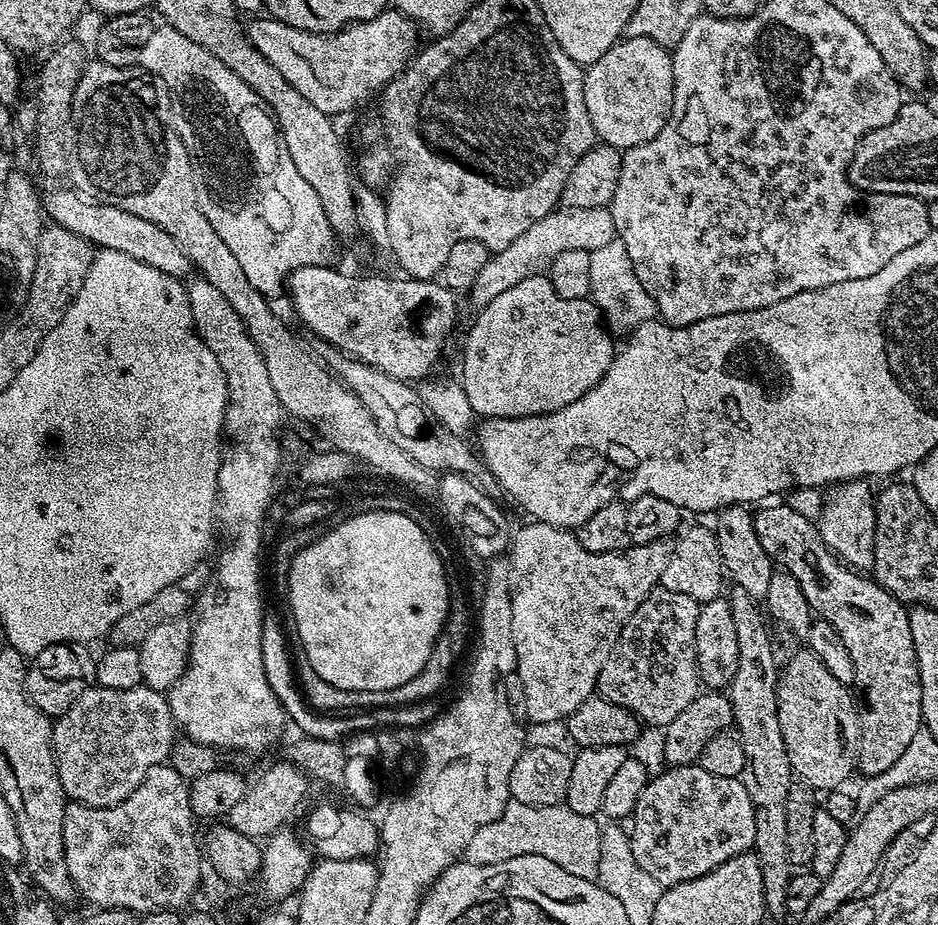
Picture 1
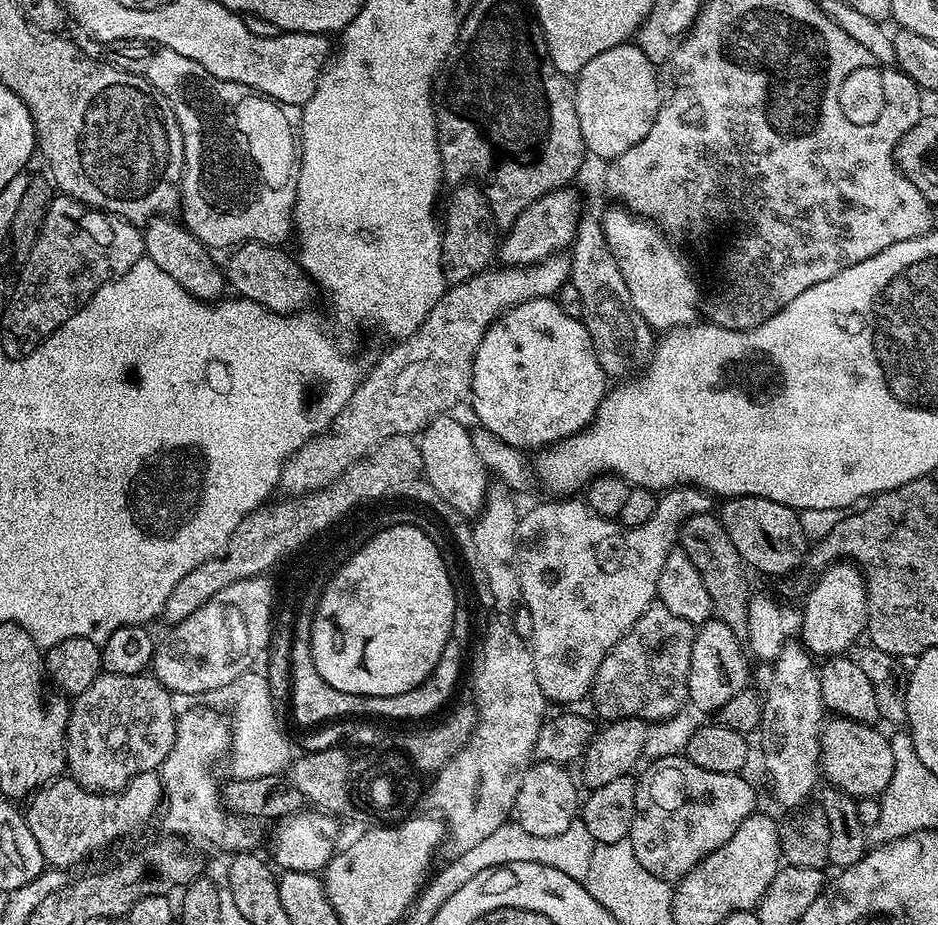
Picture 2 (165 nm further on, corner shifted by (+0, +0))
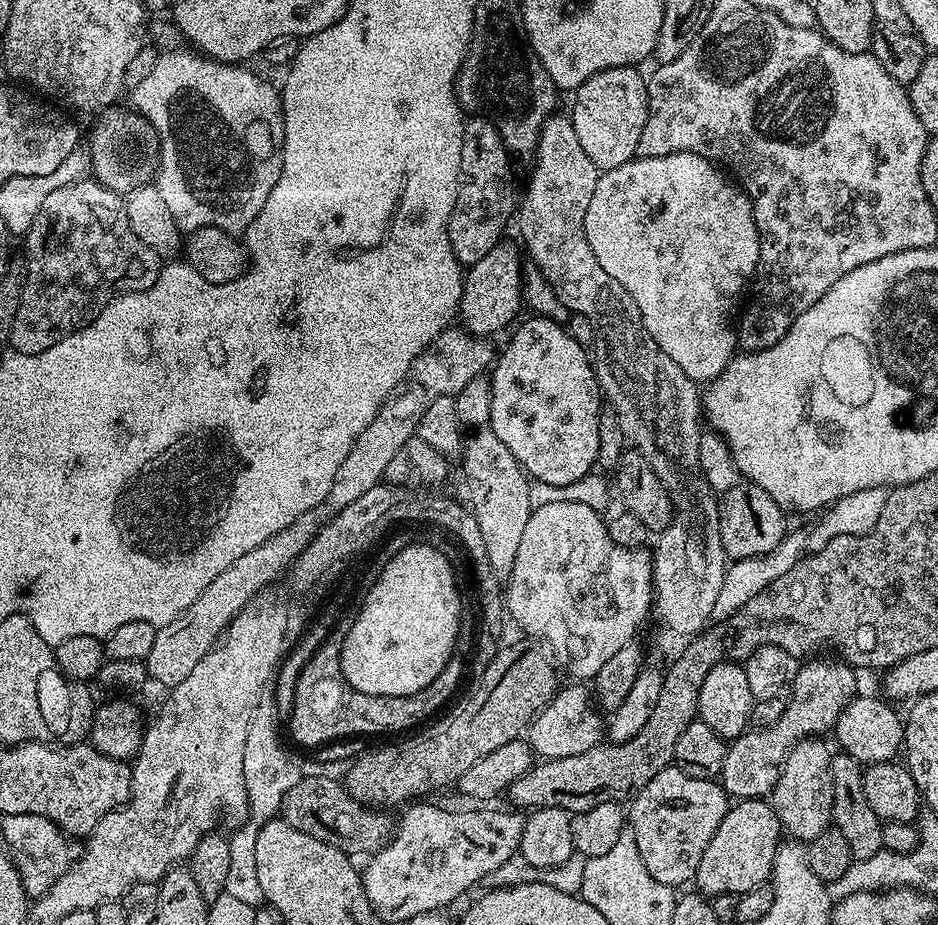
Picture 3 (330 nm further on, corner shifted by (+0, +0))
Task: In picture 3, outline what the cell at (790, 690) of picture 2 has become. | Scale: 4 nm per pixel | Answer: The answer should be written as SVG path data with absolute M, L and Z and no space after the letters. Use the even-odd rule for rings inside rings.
M805 738L799 740L788 755L784 757L784 763L780 765L780 777L770 793L772 809L780 819L780 827L785 833L788 832L793 841L807 842L818 838L832 824L832 807L834 806L834 786L832 785L832 757L833 749L824 745L825 741L820 738Z

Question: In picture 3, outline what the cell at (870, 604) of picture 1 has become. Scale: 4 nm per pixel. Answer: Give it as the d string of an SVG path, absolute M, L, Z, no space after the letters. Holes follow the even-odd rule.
M751 482L735 484L718 500L720 506L720 541L729 561L745 560L751 556L765 556L784 541L790 525L784 521L785 509L781 508L762 486Z

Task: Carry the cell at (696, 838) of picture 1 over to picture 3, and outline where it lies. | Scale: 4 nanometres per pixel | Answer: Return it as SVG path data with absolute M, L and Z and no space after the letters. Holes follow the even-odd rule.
M675 766L654 774L654 778L650 778L650 782L646 782L646 786L642 786L642 790L630 801L630 829L650 876L671 886L679 886L687 880L688 883L695 881L698 862L702 862L702 850L710 846L710 838L714 838L729 807L730 797L715 779L694 778Z

